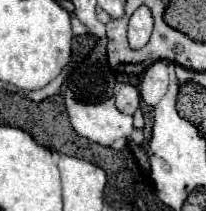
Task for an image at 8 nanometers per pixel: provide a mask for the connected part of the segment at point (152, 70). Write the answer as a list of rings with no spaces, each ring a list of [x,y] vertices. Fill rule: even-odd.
[[[158,60],[146,70],[140,82],[140,96],[148,106],[156,106],[168,90],[168,63]]]

